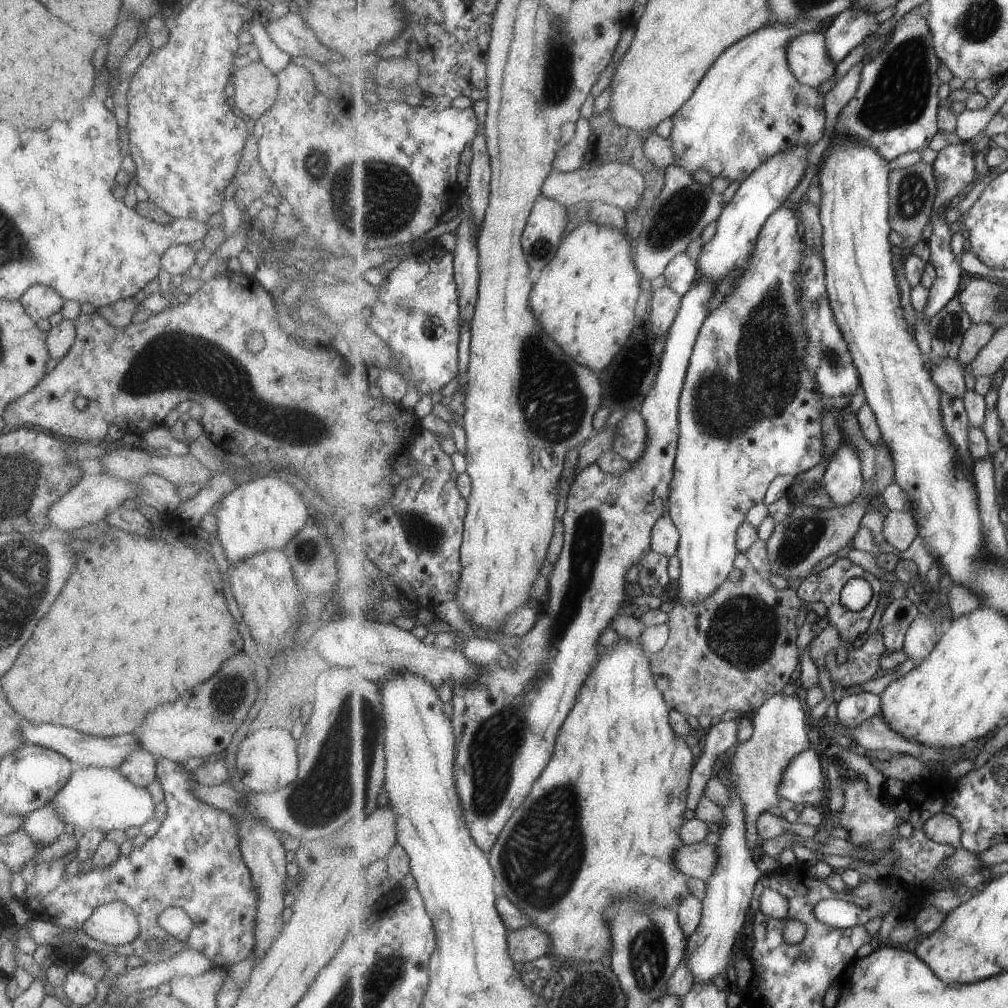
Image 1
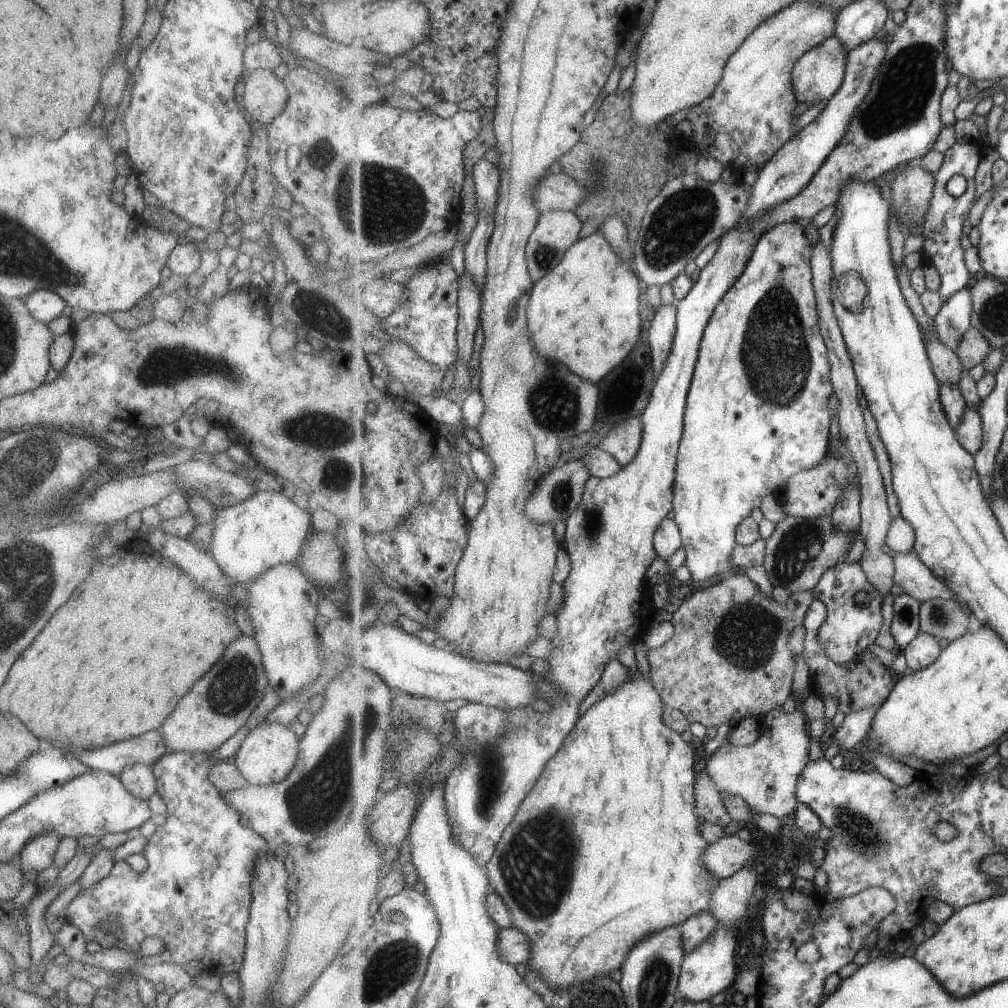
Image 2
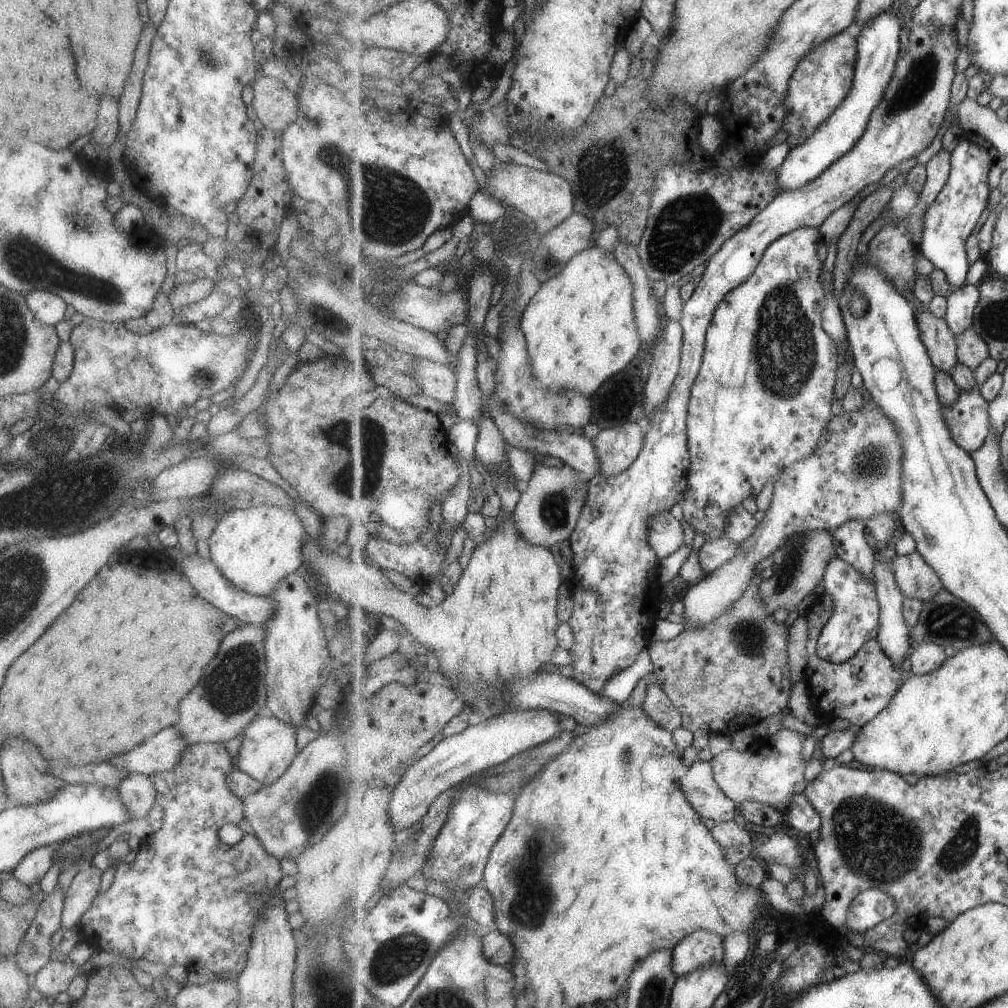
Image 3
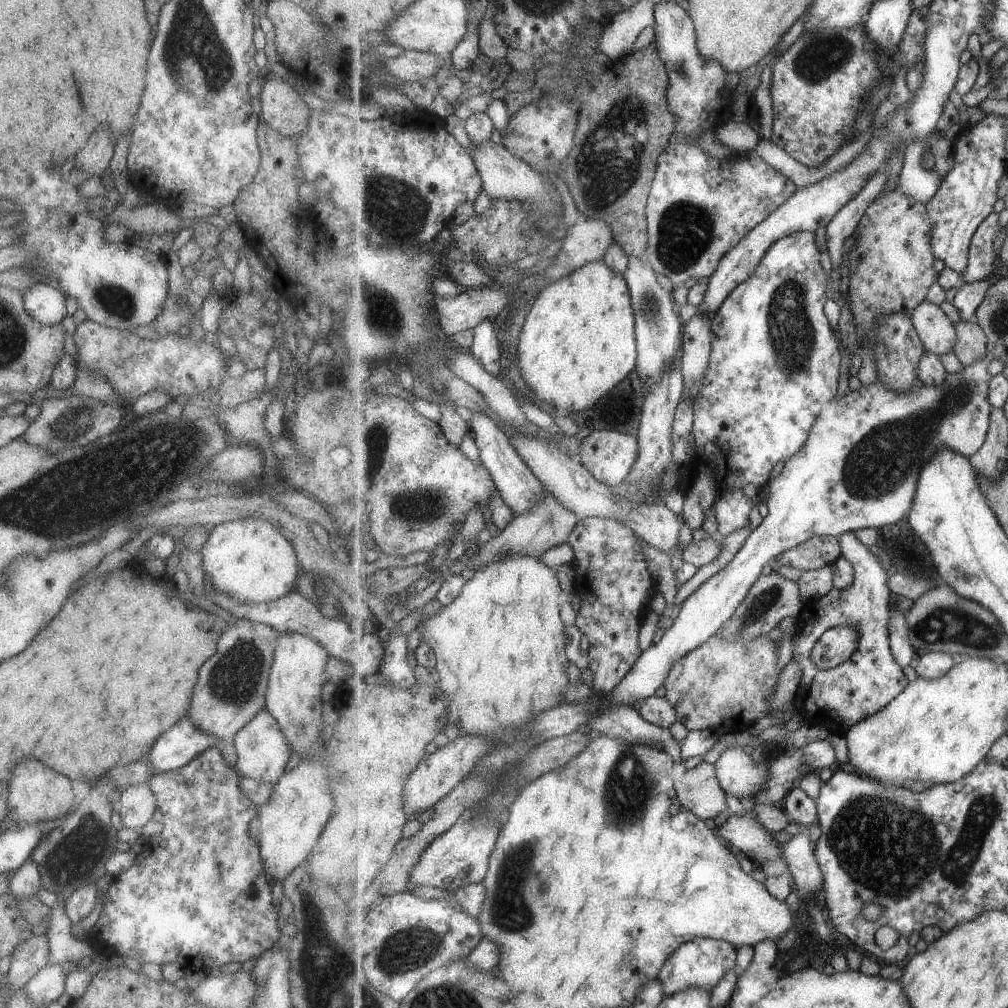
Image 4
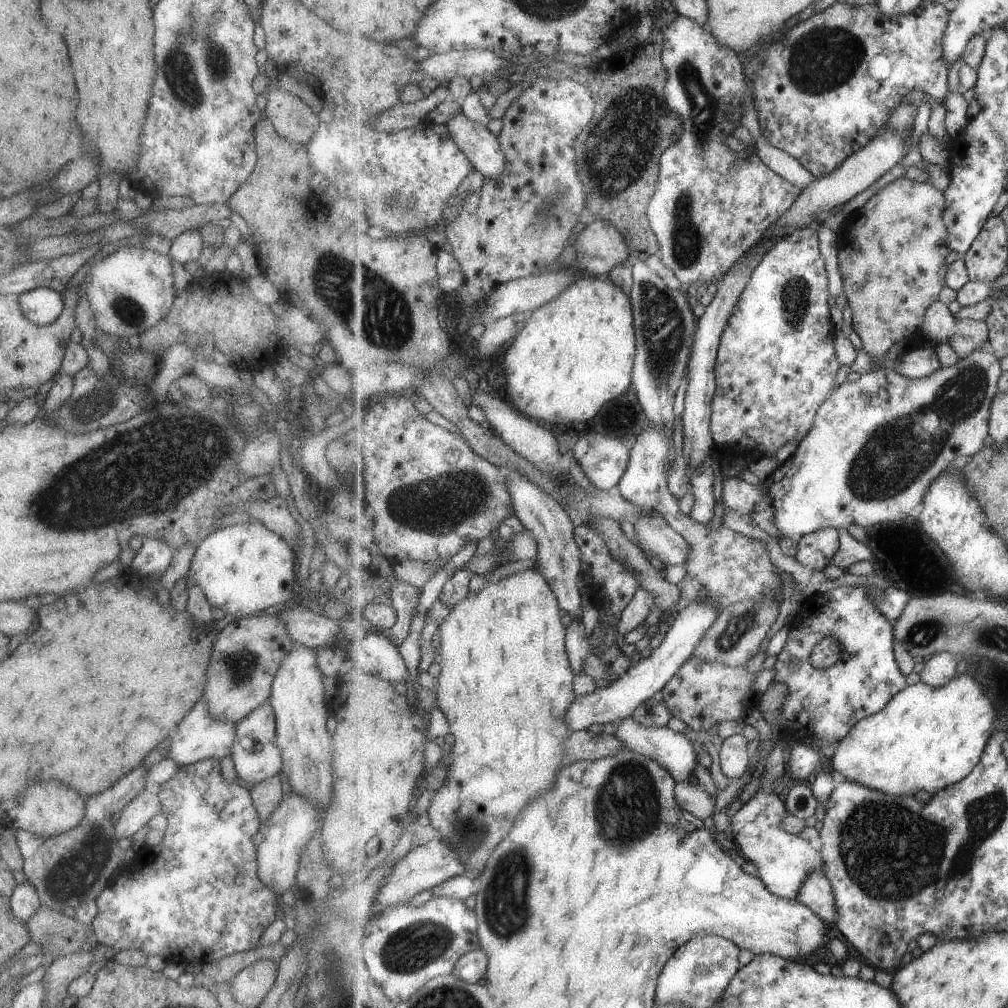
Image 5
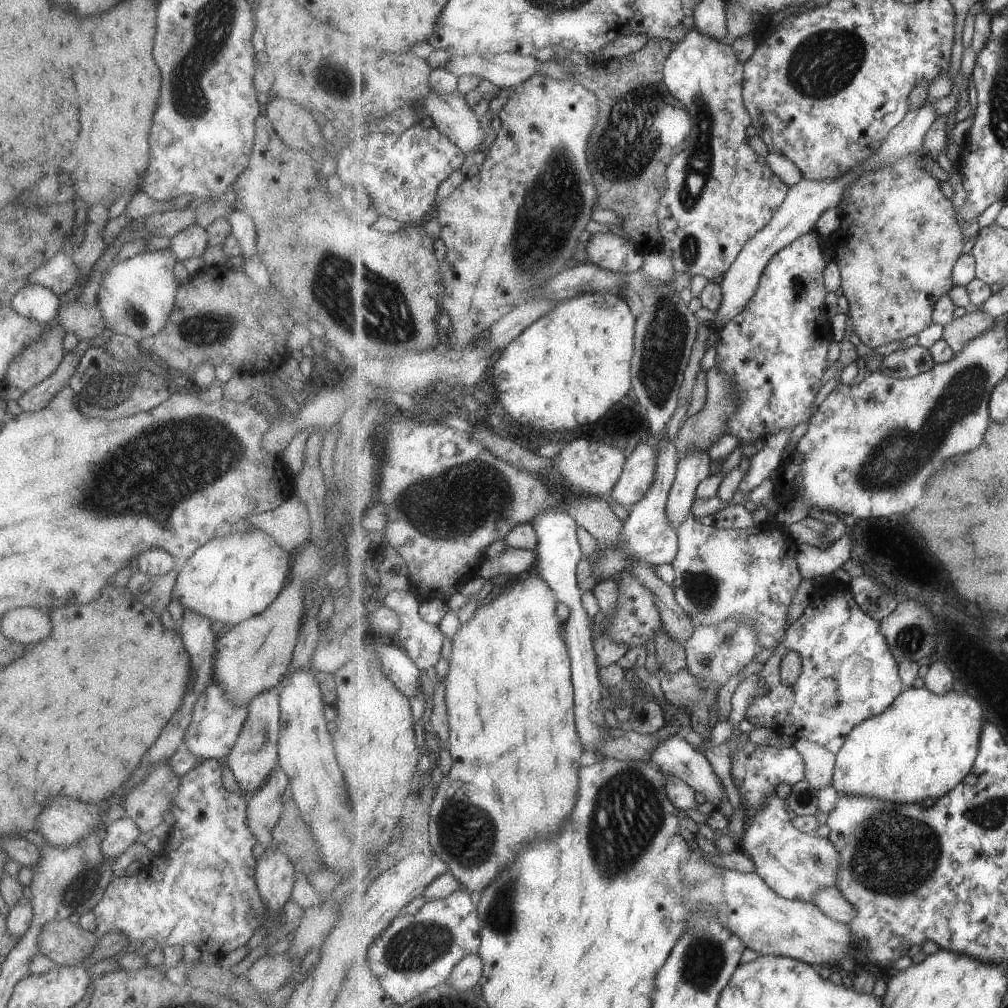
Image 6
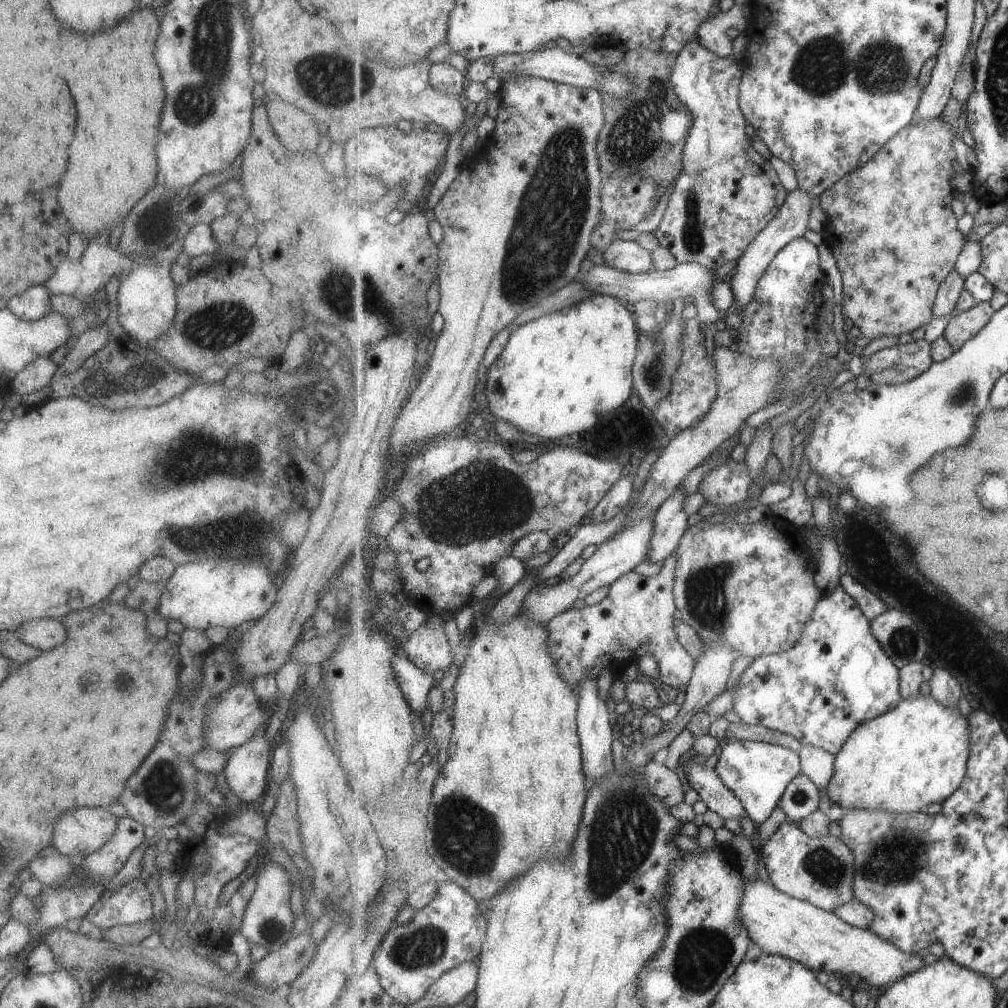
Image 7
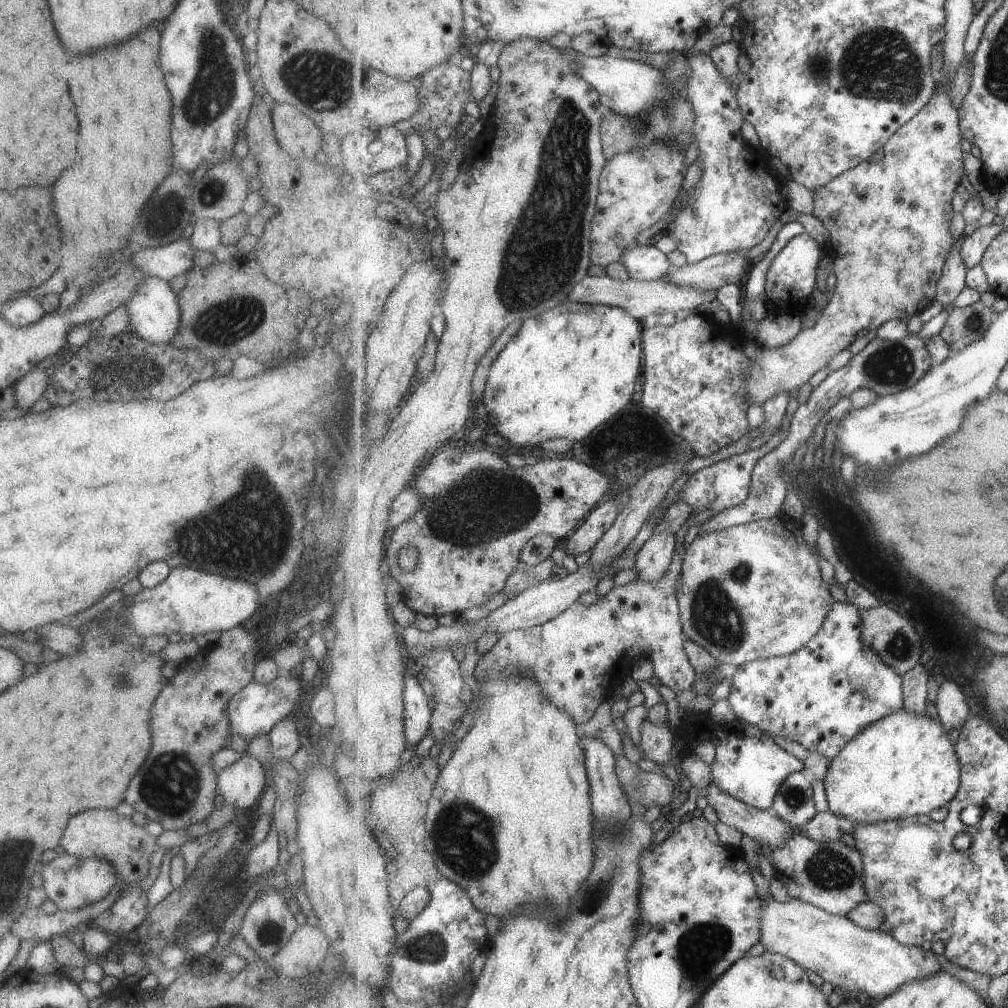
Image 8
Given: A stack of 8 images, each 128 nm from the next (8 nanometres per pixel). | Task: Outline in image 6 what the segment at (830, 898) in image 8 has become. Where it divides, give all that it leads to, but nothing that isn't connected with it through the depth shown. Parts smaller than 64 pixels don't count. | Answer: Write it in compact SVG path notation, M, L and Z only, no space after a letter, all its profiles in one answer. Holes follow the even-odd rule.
M773 792L765 802L765 808L761 808L757 816L748 818L740 846L742 852L754 862L755 871L780 896L813 903L819 890L836 887L840 852L829 836L821 837L797 830L792 821L793 813L786 805L788 802Z

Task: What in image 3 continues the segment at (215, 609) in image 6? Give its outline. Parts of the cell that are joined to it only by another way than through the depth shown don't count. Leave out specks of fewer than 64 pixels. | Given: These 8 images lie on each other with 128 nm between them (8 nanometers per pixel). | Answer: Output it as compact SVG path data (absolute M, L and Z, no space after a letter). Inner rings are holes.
M257 505L248 509L233 509L216 520L213 532L209 535L207 546L210 561L220 570L233 586L247 594L269 597L280 584L281 579L297 570L302 563L301 547L305 532L299 518L293 511L273 505Z

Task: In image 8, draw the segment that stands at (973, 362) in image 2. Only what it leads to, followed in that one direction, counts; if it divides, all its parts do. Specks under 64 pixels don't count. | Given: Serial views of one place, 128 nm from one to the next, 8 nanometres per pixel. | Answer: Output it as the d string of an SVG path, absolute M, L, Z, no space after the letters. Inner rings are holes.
M977 301L968 307L949 309L949 316L939 334L955 354L975 341L980 341L991 328L994 319L993 310Z

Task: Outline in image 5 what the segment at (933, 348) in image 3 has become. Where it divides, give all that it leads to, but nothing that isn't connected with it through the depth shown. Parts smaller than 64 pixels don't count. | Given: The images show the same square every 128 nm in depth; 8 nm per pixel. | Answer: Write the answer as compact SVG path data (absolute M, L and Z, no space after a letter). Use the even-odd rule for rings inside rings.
M933 302L929 306L923 324L921 324L921 331L927 338L933 338L937 343L947 342L955 330L957 330L957 318L955 314L949 310L949 306L945 302Z

